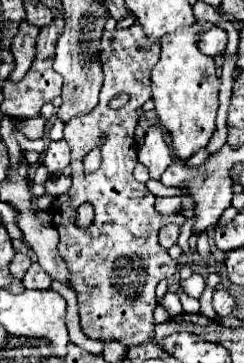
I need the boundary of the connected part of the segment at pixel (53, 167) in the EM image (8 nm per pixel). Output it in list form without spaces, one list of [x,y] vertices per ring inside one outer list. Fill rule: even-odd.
[[[52,140],[44,150],[44,166],[50,174],[60,174],[70,164],[70,146],[66,140]]]

